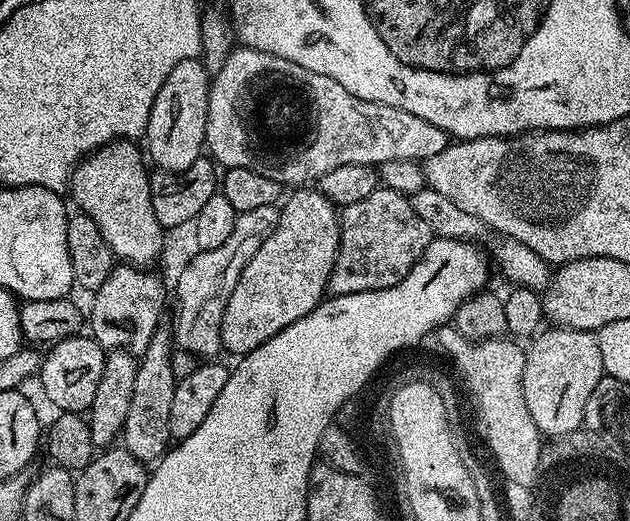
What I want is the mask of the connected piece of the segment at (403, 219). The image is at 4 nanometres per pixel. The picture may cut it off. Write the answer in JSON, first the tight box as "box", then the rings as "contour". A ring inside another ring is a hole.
{"box":[328,185,434,296],"contour":[[[383,185],[377,186],[370,197],[343,208],[339,216],[340,244],[328,282],[329,296],[366,293],[398,285],[414,269],[418,257],[422,257],[426,245],[434,238],[430,225],[414,213],[411,198]]]}

